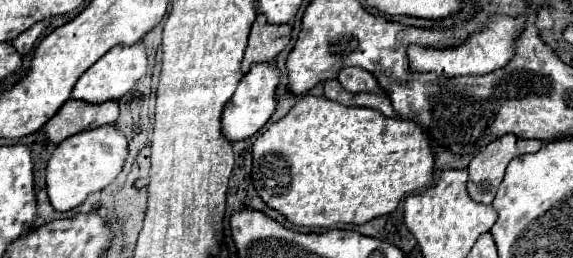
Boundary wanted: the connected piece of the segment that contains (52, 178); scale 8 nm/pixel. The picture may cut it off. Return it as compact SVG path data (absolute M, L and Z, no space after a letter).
M115 125L81 131L57 145L47 163L47 193L57 211L69 211L81 205L89 193L105 189L123 169L127 159L127 137Z

